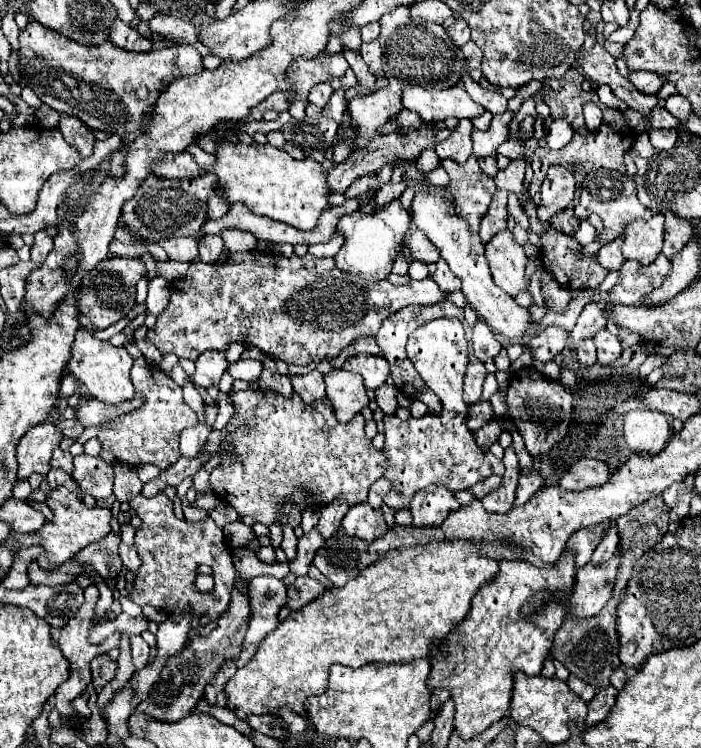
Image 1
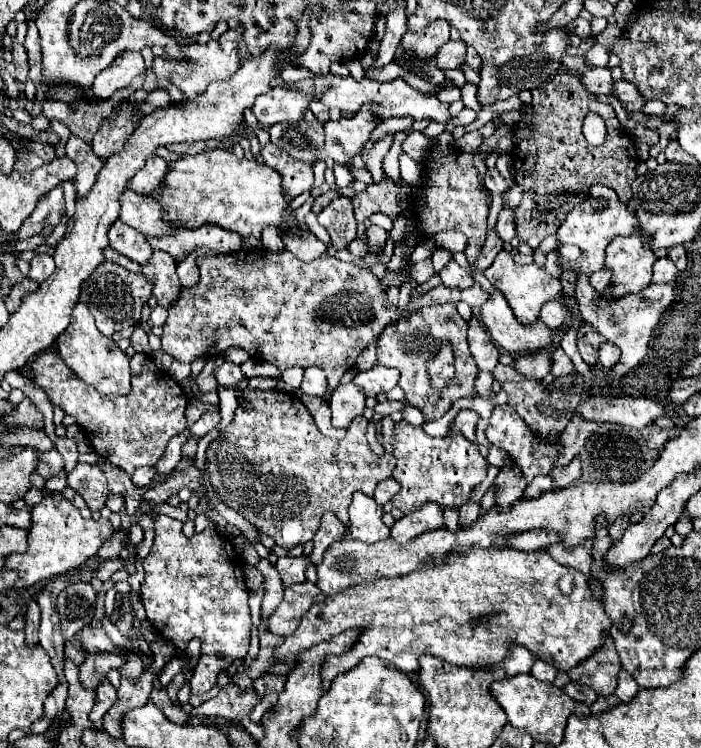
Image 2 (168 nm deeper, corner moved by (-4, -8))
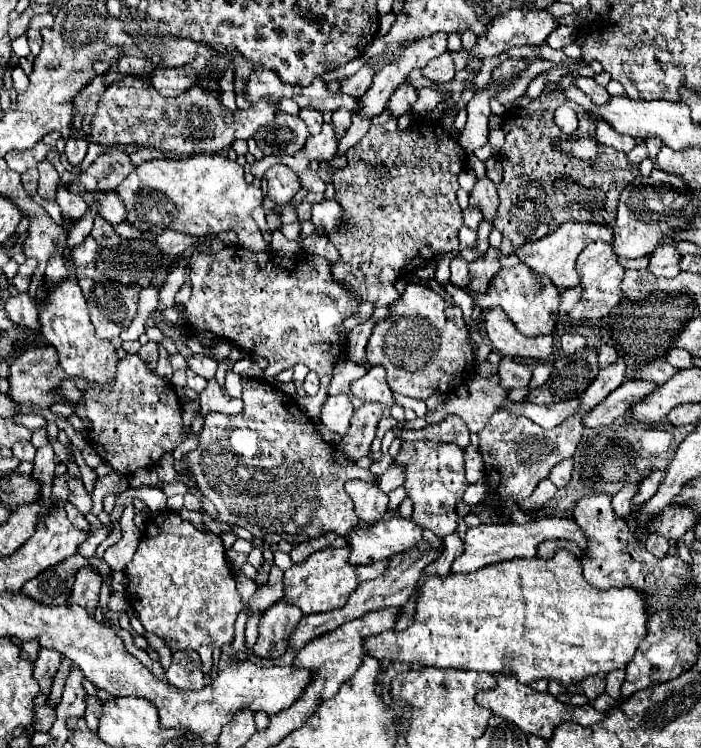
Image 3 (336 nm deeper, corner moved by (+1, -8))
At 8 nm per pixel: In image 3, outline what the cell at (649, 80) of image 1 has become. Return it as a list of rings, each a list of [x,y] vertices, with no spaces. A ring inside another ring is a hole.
[[[580,77],[576,79],[574,83],[576,87],[580,87],[596,105],[608,105],[610,101],[610,93],[606,91],[604,85],[598,85],[594,79],[588,79],[588,77]]]

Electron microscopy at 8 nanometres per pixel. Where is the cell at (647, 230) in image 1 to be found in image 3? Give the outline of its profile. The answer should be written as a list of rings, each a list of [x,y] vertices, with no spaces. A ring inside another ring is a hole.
[[[596,241],[592,245],[588,245],[588,249],[584,249],[584,253],[580,253],[580,261],[578,261],[578,269],[580,269],[580,285],[584,287],[582,299],[574,305],[574,309],[568,313],[574,319],[598,319],[598,317],[606,317],[624,297],[620,283],[624,279],[624,267],[618,263],[618,255],[614,251],[614,247],[610,243],[604,241]]]

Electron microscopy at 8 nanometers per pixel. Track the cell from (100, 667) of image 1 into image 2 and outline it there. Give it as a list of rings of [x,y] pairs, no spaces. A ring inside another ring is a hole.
[[[105,679],[105,683],[99,685],[99,689],[97,689],[95,693],[97,693],[97,695],[95,695],[97,701],[95,701],[93,713],[89,713],[89,717],[91,717],[93,725],[97,727],[97,731],[101,731],[101,729],[103,729],[103,715],[111,709],[111,705],[113,705],[113,701],[115,701],[115,689],[113,689],[113,685]]]

